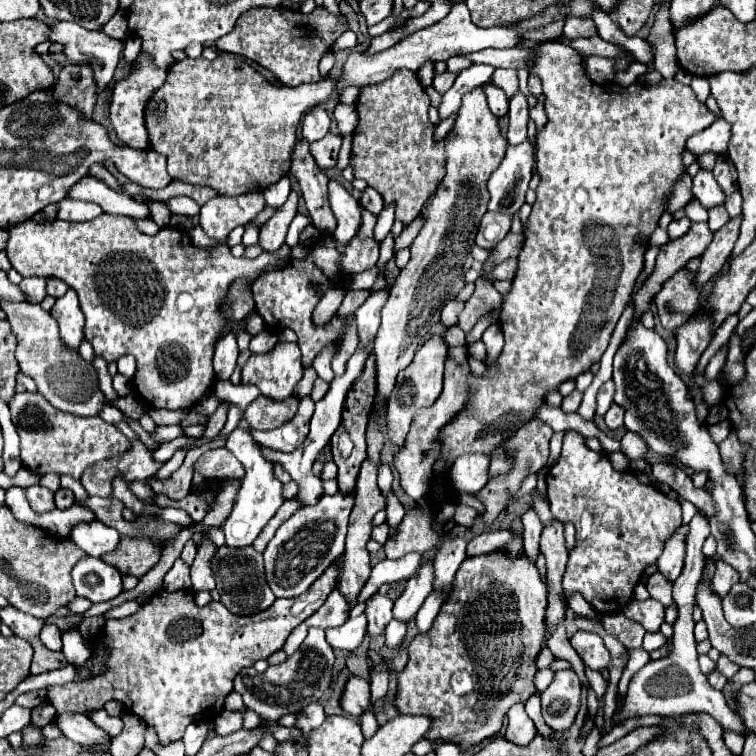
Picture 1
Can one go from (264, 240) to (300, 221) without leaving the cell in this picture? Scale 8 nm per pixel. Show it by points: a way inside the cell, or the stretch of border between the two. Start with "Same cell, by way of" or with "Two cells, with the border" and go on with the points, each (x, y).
Two cells, with the border (285, 243), (289, 226), (292, 220), (295, 218), (296, 214), (298, 213)

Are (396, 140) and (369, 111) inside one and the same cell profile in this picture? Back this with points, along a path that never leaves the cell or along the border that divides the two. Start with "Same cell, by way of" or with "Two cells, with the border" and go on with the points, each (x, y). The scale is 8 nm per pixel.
Same cell, by way of (378, 130)

